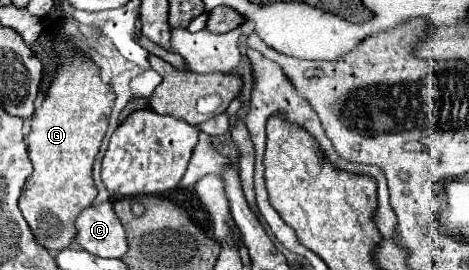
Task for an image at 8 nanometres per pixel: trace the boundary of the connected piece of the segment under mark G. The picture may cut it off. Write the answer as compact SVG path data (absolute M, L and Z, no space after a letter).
M56 39L54 51L62 69L56 71L42 107L32 119L28 153L34 171L24 183L20 211L42 247L62 251L76 235L74 221L78 213L92 205L96 197L92 163L108 129L108 117L112 113L116 95L112 85L100 79L100 69L88 57L86 49L74 45L70 39Z

